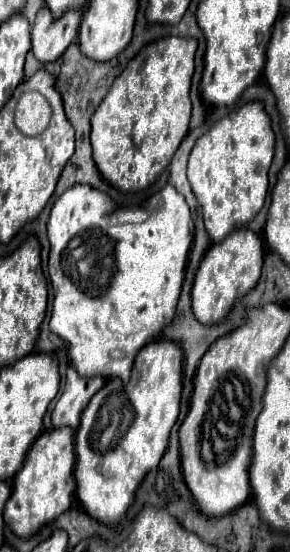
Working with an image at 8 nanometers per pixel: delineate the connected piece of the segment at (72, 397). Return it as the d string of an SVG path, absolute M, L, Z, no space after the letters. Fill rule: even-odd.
M73 366L67 368L67 376L65 376L65 388L63 394L59 396L55 410L51 414L51 422L55 428L61 426L69 426L73 430L77 430L79 426L79 416L83 414L87 402L91 400L91 396L101 390L101 386L105 384L105 380L101 376L95 378L81 378L77 376L77 370Z

